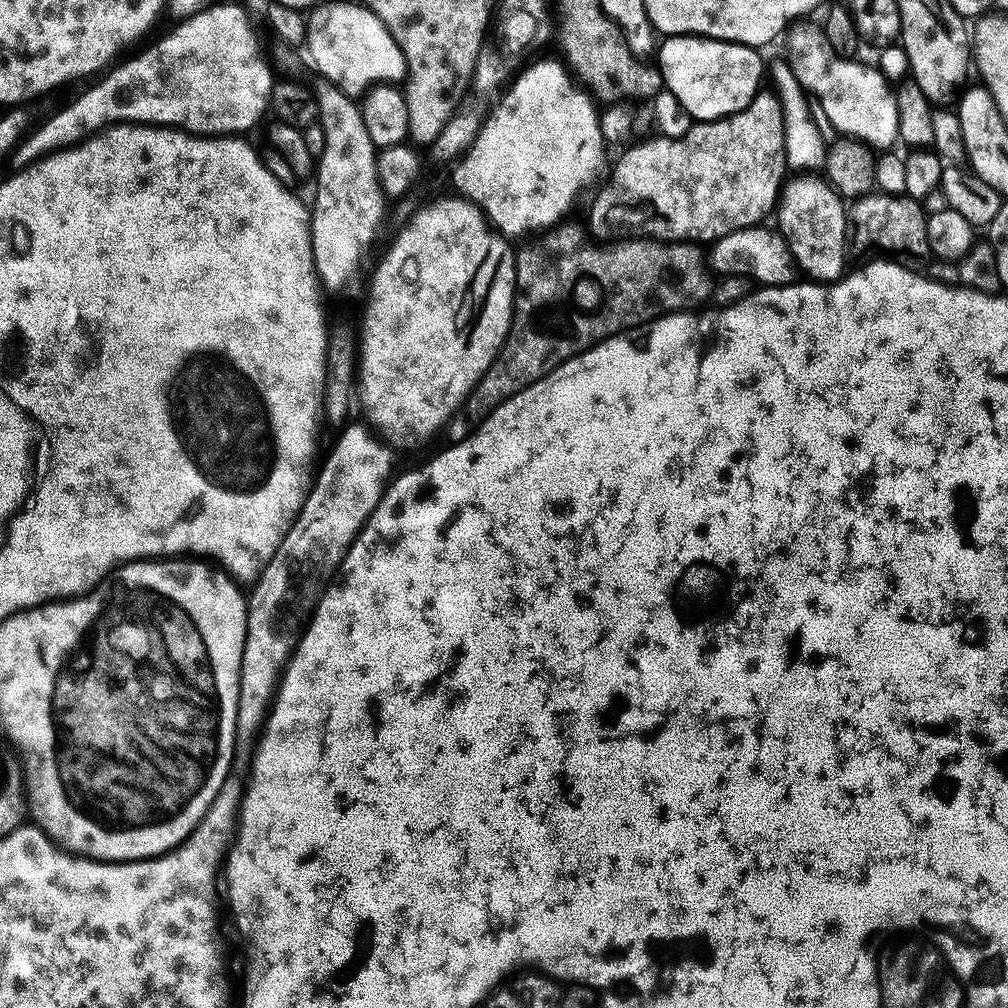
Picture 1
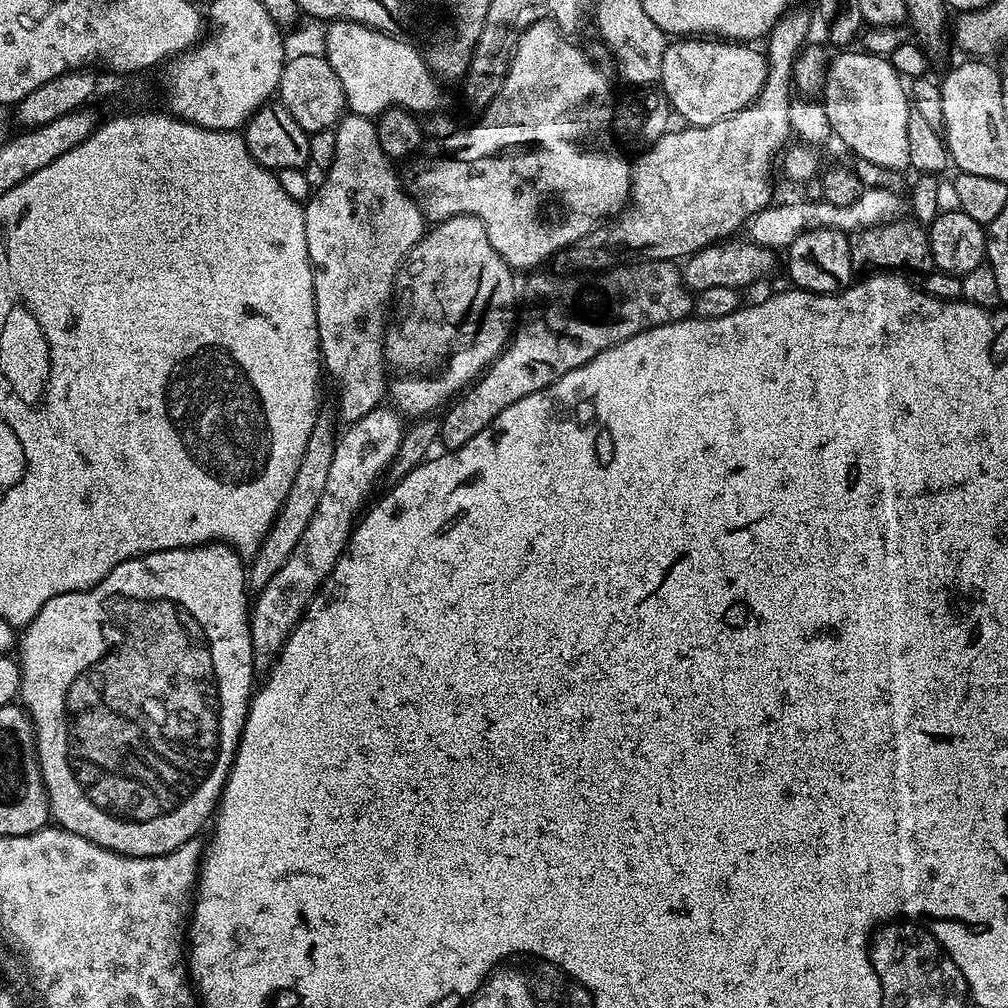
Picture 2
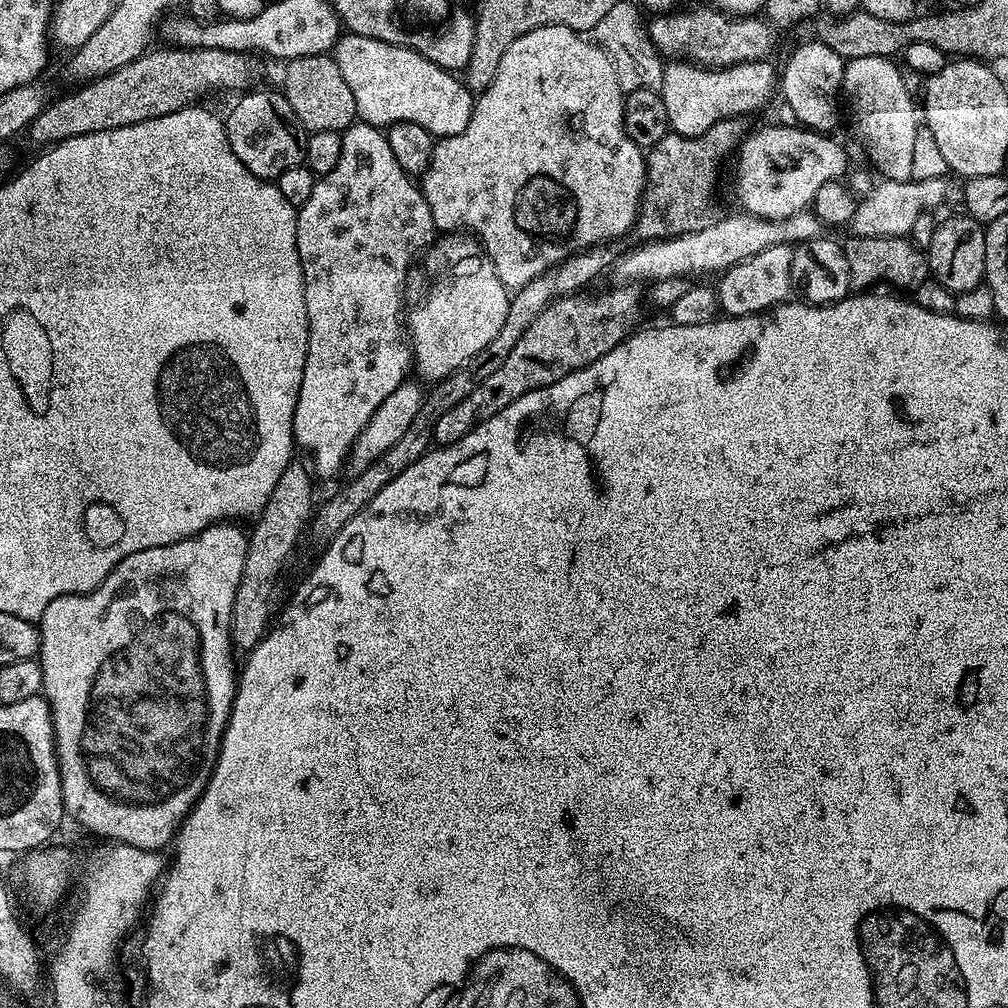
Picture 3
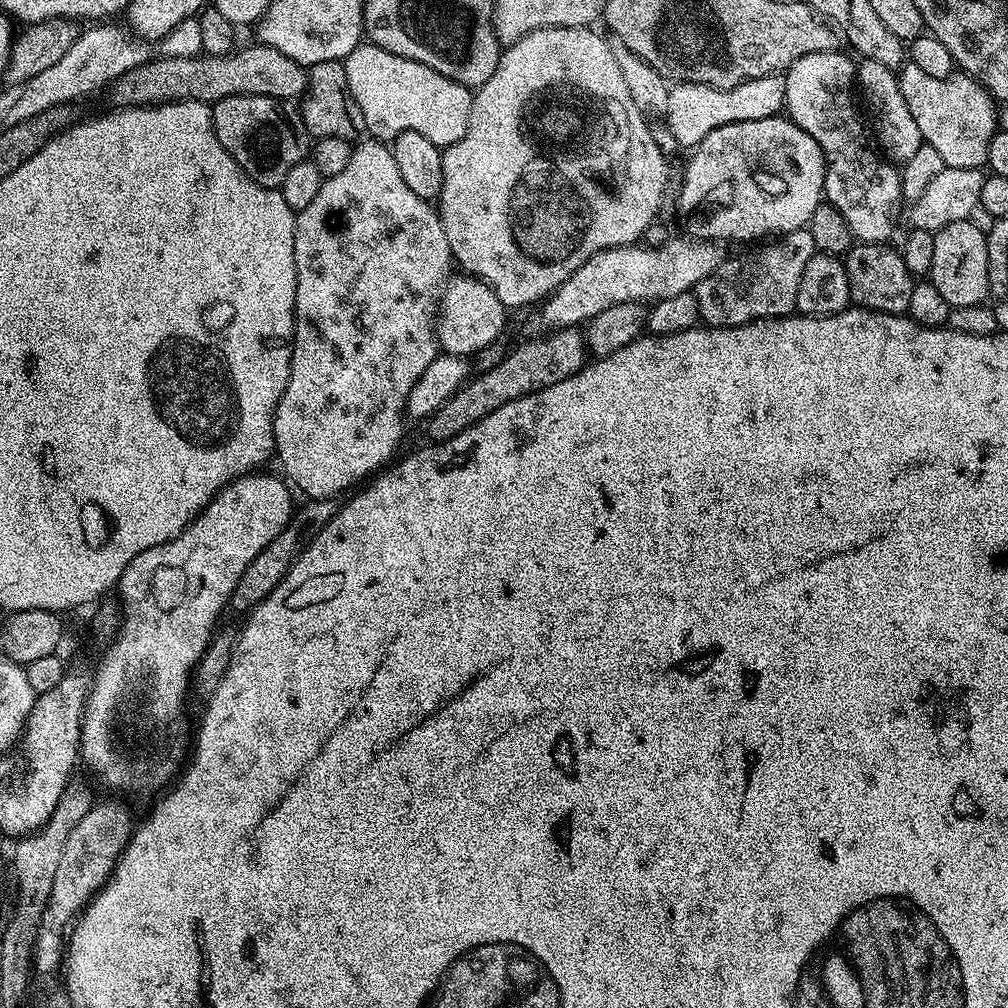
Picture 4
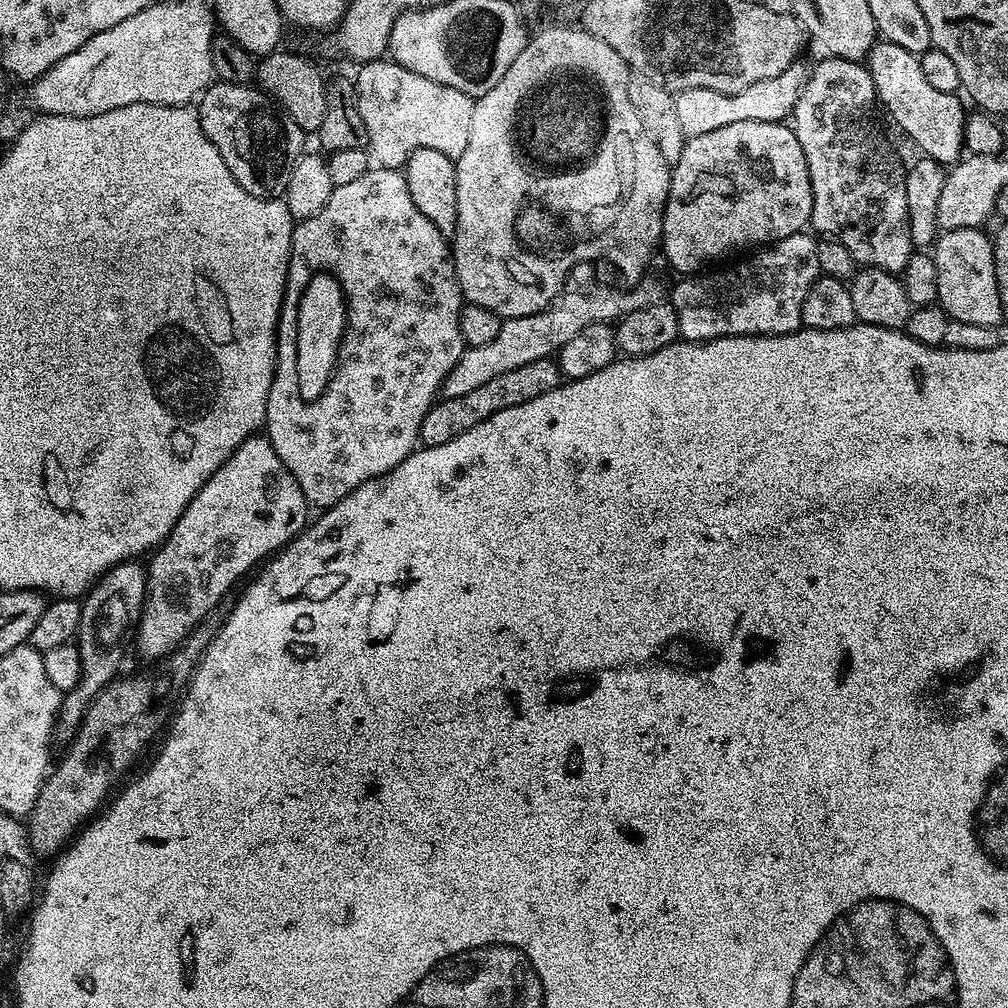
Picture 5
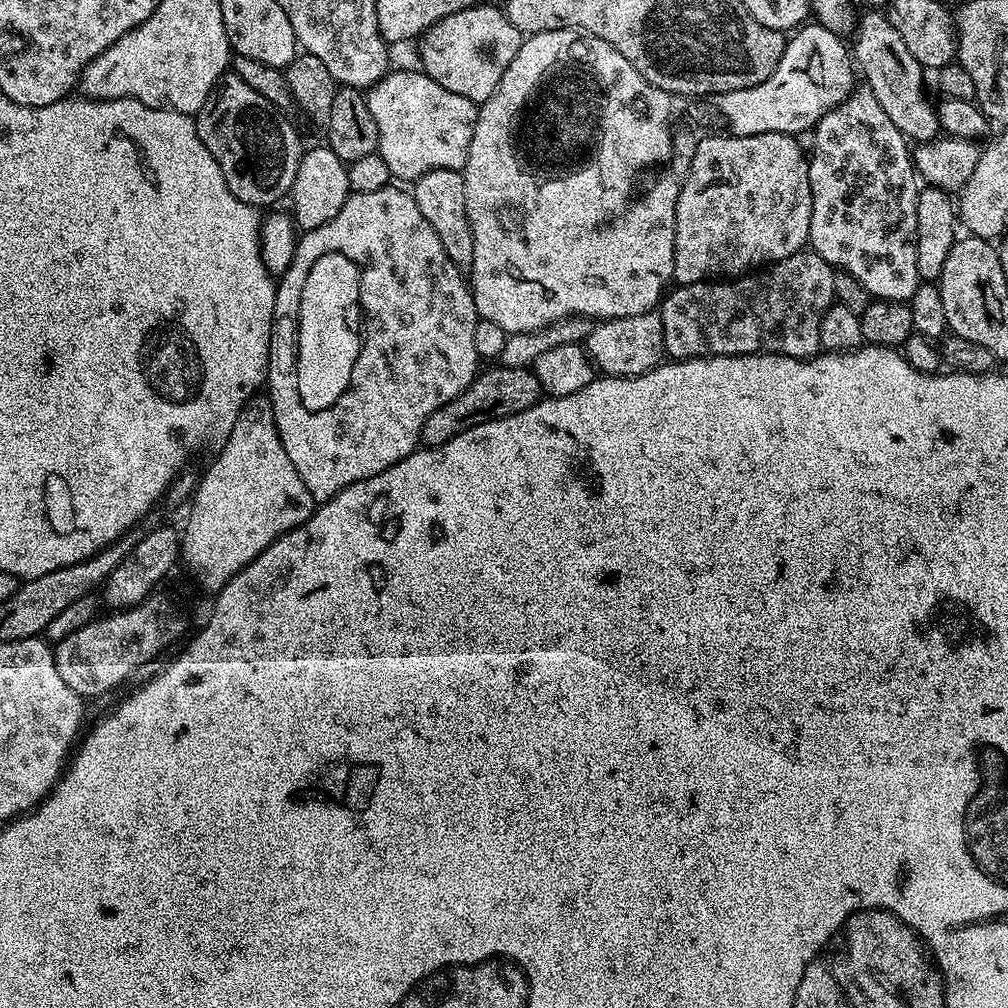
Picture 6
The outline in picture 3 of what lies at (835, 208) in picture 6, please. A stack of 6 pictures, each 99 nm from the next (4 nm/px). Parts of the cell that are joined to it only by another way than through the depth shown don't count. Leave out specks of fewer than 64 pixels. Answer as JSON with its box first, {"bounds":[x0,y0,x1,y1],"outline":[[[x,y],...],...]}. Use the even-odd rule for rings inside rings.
{"bounds":[778,38,844,133],"outline":[[[812,38],[809,44],[800,44],[788,56],[778,76],[778,92],[784,95],[788,108],[797,116],[799,123],[813,132],[831,133],[836,124],[836,99],[842,96],[844,82],[844,57],[830,46]]]}

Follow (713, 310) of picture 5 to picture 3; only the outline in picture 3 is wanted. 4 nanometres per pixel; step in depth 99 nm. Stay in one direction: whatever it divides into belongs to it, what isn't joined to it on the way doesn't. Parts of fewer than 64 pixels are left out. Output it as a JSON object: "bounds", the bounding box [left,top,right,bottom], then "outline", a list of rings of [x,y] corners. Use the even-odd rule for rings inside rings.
{"bounds":[714,244,793,317],"outline":[[[779,244],[770,246],[750,258],[746,258],[741,264],[734,264],[719,277],[720,281],[714,284],[716,289],[716,303],[719,311],[725,317],[729,316],[753,316],[756,312],[767,312],[775,308],[777,304],[785,303],[793,291],[792,279],[790,278],[790,262],[792,261],[793,245]]]}

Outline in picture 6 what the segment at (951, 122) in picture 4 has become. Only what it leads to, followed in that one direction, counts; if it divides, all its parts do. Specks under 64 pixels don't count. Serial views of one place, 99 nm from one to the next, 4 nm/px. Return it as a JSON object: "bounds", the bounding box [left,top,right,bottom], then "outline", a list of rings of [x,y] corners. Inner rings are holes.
{"bounds":[850,11,941,142],"outline":[[[883,11],[868,12],[865,16],[859,17],[854,29],[856,41],[851,41],[850,52],[854,57],[855,67],[864,75],[867,91],[878,98],[878,106],[886,110],[886,115],[894,126],[905,138],[912,142],[923,142],[937,139],[941,131],[940,119],[936,117],[936,109],[933,101],[928,101],[928,96],[924,93],[925,69],[920,67],[920,63],[906,50],[906,42],[894,30],[894,26],[888,21],[887,15]]]}

